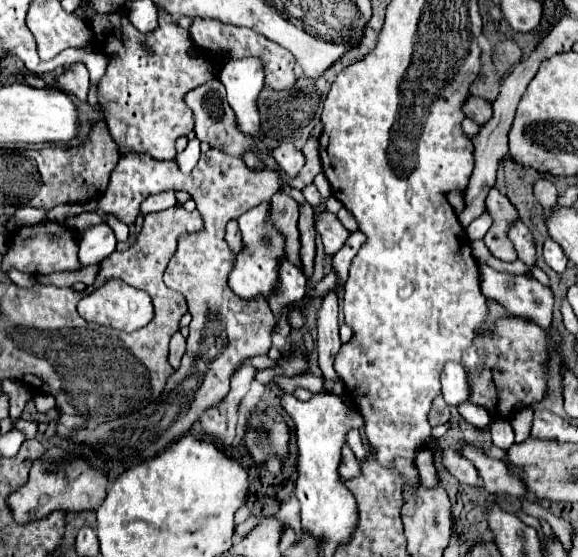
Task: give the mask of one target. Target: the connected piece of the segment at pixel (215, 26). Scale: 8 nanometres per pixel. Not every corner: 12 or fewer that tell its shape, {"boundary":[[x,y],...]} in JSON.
{"boundary":[[195,19],[191,39],[211,65],[263,61],[265,89],[297,85],[295,57],[251,29]]}

